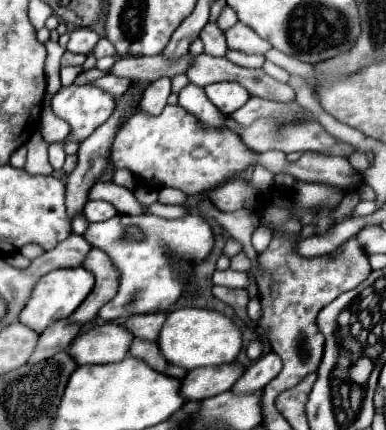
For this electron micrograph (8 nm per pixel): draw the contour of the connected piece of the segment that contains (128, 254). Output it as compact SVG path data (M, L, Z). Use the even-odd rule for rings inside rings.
M116 215L108 221L90 223L84 239L90 245L108 253L114 267L120 271L120 289L116 297L108 301L98 313L98 317L104 321L114 321L140 313L168 313L182 295L182 283L176 269L166 261L164 253L174 251L194 265L196 261L202 261L214 245L212 229L200 215L184 215L180 219L162 219L156 215ZM132 225L140 227L144 239L138 241L128 237L126 229Z

